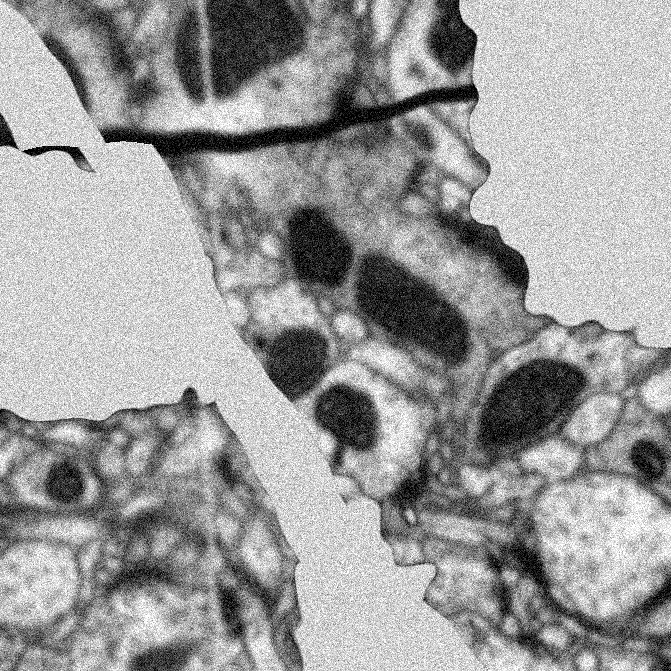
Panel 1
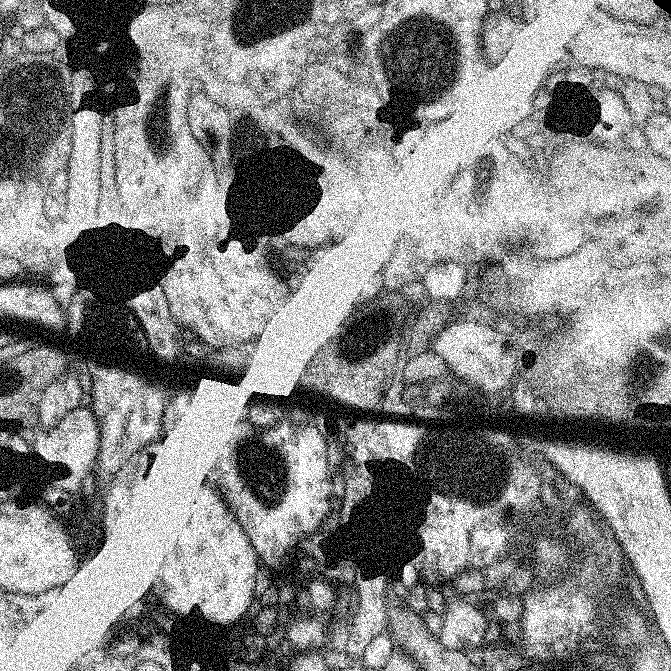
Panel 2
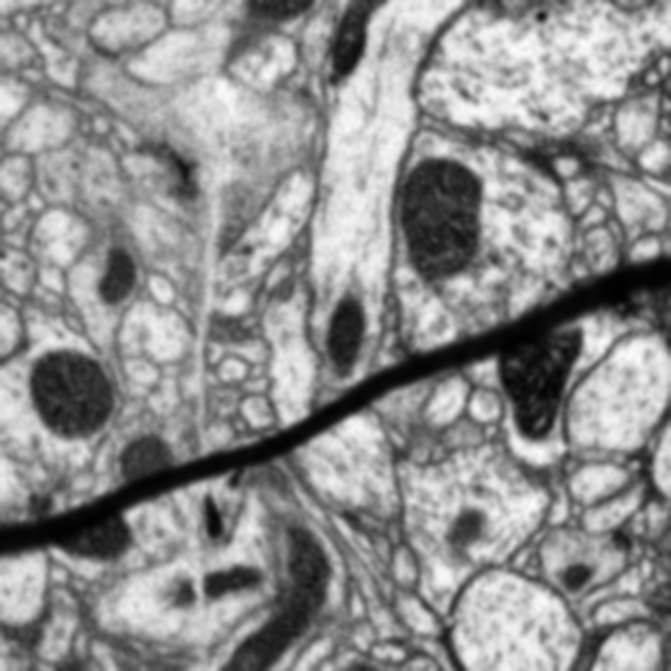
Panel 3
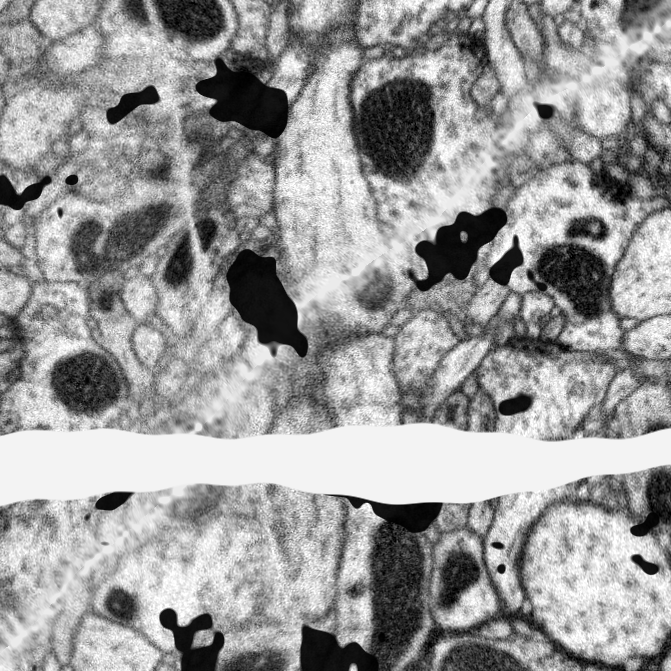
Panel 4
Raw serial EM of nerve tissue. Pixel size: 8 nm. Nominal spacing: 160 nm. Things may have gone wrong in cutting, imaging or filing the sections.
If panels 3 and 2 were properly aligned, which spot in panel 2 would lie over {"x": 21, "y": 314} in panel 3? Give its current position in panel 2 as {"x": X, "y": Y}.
{"x": 562, "y": 70}

